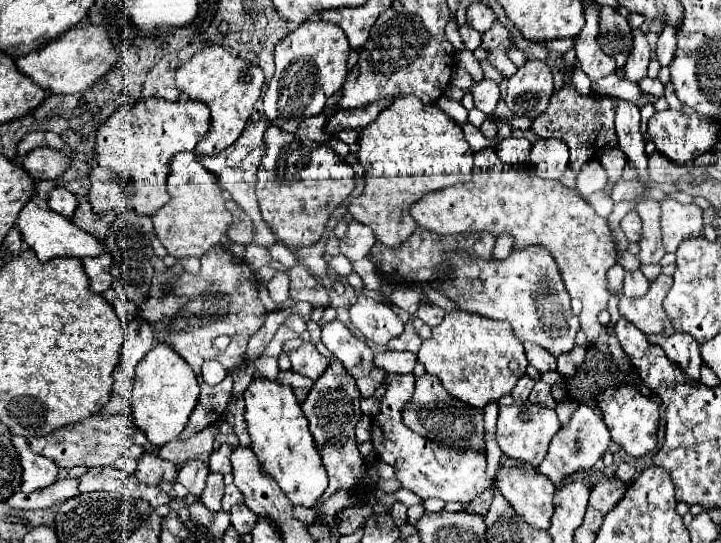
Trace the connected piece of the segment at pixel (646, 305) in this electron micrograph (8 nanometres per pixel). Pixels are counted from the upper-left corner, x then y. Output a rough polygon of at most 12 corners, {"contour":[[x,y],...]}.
{"contour":[[659,275],[647,295],[621,295],[621,317],[645,335],[671,337],[663,309],[673,277]]}

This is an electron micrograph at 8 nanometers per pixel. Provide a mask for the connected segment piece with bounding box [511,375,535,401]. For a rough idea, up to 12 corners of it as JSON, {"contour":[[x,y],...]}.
{"contour":[[531,377],[519,379],[513,389],[517,401],[525,401],[535,385]]}

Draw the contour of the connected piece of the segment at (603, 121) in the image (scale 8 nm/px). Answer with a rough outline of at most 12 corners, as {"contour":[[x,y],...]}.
{"contour":[[573,81],[531,123],[569,145],[571,169],[615,147],[617,99]]}

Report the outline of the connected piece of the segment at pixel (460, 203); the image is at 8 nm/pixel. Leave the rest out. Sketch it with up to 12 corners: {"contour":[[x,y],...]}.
{"contour":[[475,153],[469,183],[411,207],[437,235],[547,249],[591,343],[617,263],[607,221],[561,181]]}

